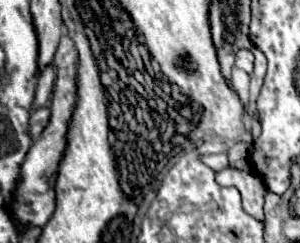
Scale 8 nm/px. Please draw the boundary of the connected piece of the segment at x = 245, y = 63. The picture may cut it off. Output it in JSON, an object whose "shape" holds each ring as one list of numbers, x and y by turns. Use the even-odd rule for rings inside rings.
{"shape":[[239,51,237,53,237,59,235,59,235,67,237,69,243,69,245,73,253,73,253,53,251,51]]}

